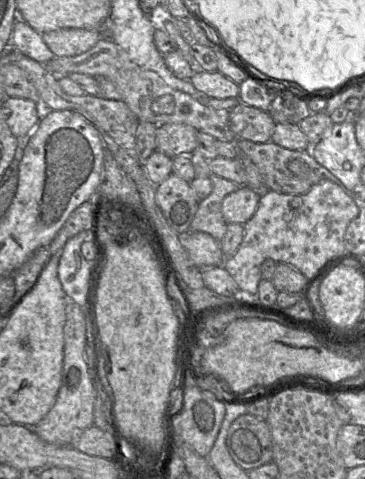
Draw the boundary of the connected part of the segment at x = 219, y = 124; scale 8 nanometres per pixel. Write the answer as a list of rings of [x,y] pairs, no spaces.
[[[103,38],[88,51],[71,57],[54,57],[45,67],[54,75],[67,76],[80,73],[92,77],[103,76],[119,90],[123,101],[129,106],[139,121],[157,126],[172,123],[190,125],[199,132],[205,132],[217,140],[235,142],[236,136],[227,120],[227,114],[205,106],[191,95],[168,86],[156,73],[140,68],[132,62],[128,54],[110,38]]]

